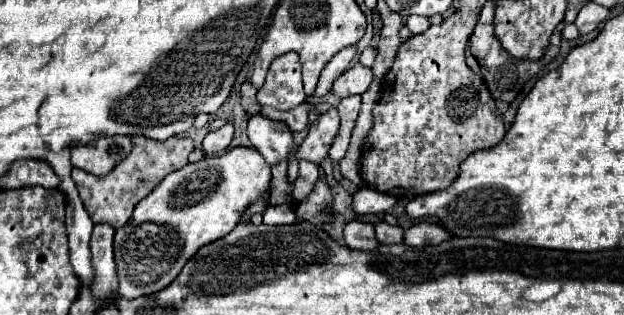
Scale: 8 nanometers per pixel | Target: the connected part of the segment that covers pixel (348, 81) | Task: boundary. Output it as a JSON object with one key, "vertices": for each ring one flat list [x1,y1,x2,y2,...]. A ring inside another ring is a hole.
{"vertices":[[355,64,353,68,349,68,347,72,343,72,331,86,331,94,335,98,347,98,353,94,363,94,367,92,367,88,373,82,373,70,363,66,363,64]]}

